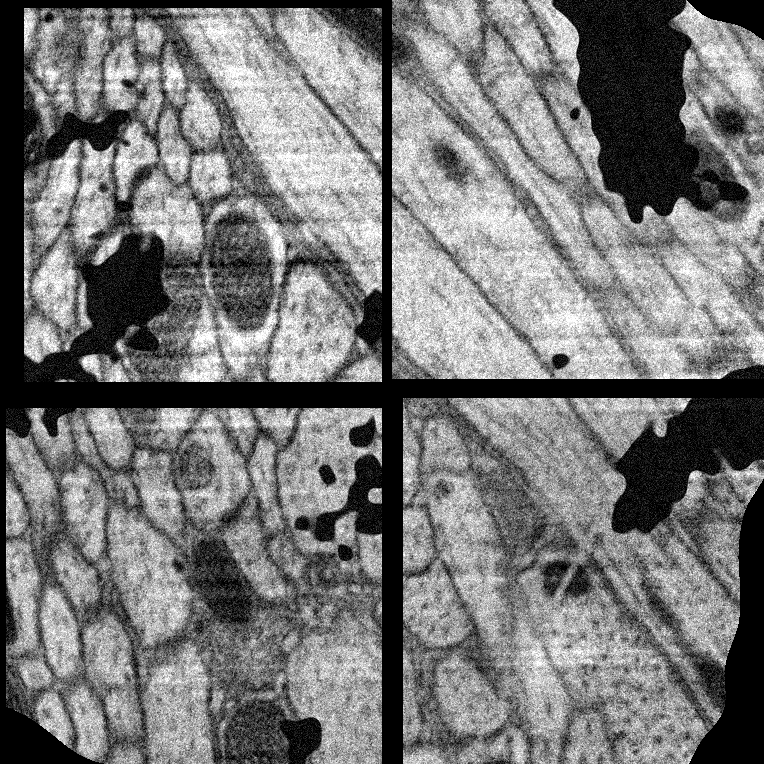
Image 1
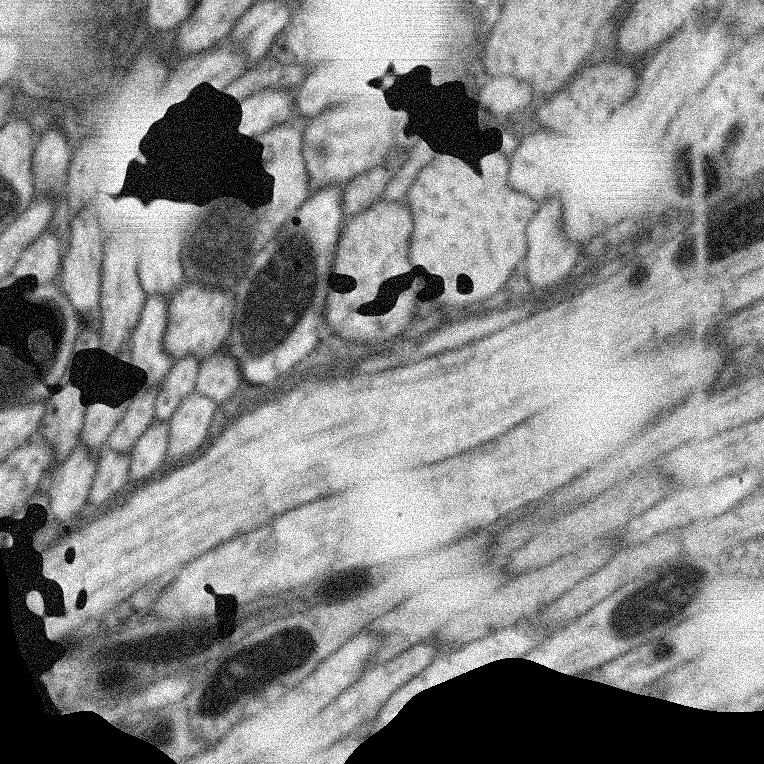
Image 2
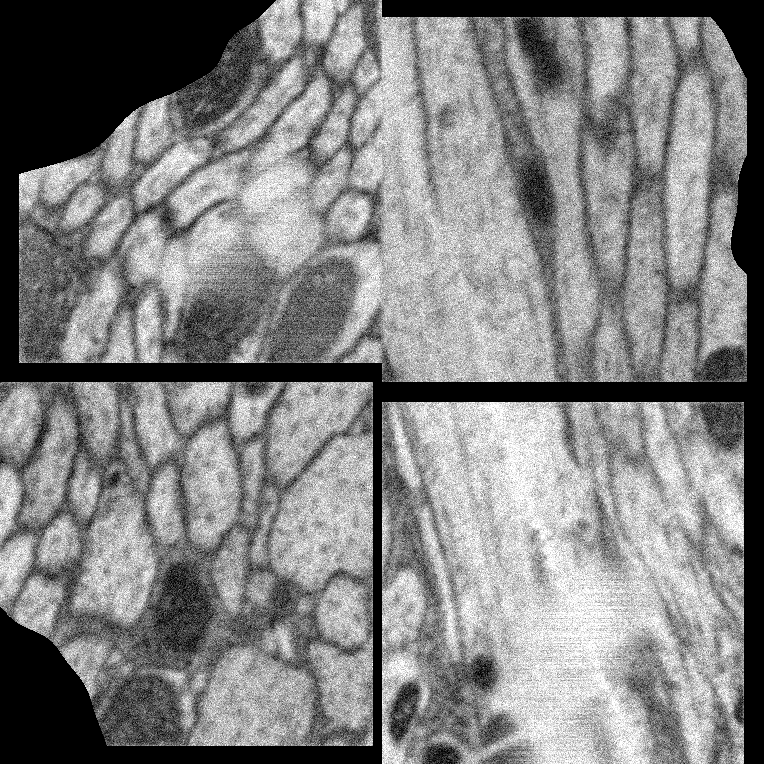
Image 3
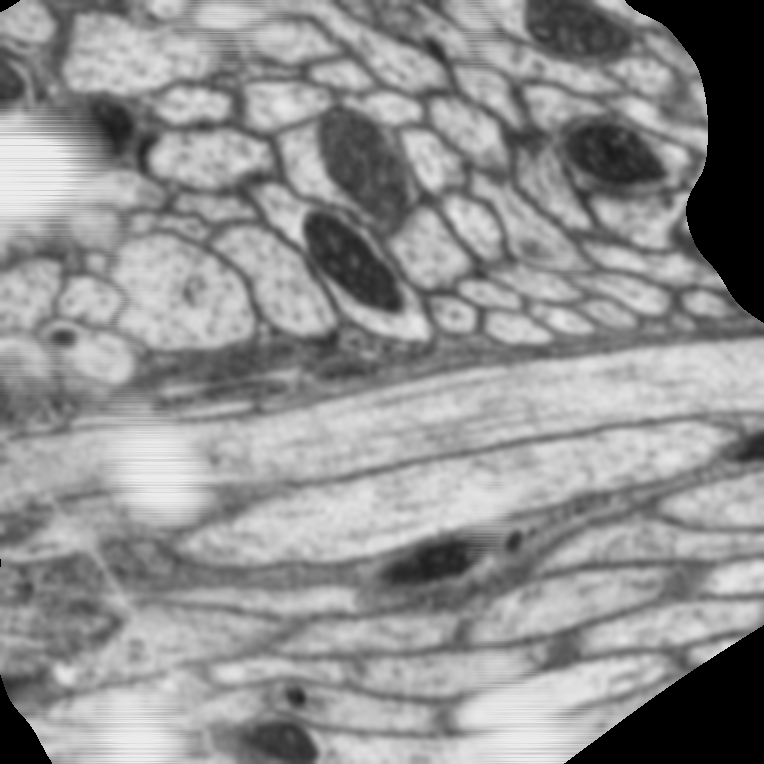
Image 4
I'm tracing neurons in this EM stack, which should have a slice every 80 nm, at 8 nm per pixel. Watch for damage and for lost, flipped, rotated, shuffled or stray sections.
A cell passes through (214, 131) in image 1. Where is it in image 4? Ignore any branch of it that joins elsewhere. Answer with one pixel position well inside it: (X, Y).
(510, 328)

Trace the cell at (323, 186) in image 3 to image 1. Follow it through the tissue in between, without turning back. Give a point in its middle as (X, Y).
(174, 156)

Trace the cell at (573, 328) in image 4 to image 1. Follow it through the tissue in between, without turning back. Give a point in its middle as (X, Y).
(173, 79)

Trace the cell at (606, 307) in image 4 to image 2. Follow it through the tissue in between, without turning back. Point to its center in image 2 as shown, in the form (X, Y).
(110, 474)

